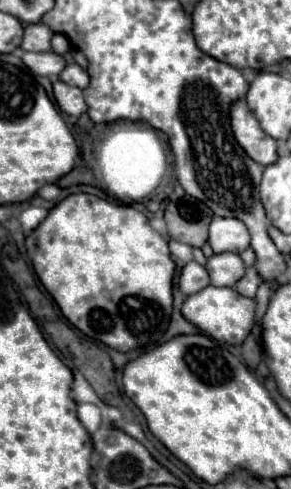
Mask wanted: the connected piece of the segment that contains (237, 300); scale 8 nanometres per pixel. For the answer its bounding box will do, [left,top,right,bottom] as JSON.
[183,285,255,345]

